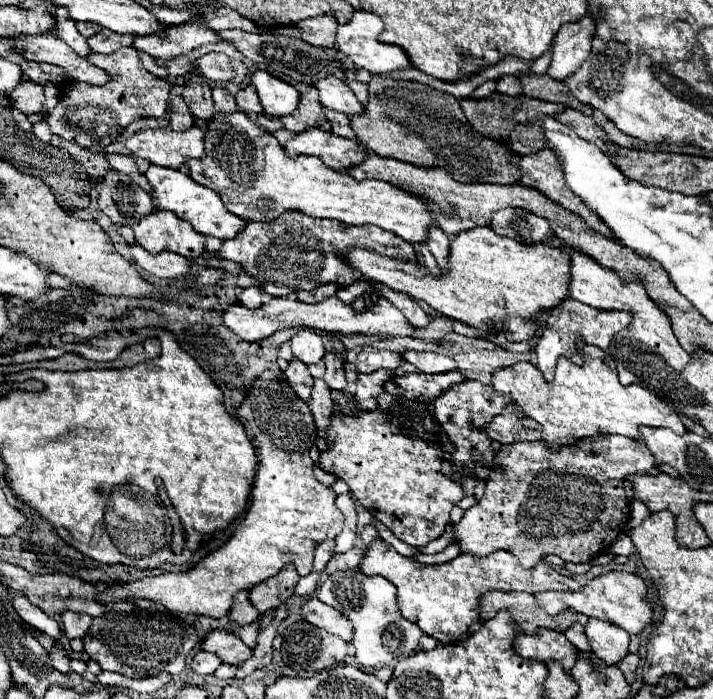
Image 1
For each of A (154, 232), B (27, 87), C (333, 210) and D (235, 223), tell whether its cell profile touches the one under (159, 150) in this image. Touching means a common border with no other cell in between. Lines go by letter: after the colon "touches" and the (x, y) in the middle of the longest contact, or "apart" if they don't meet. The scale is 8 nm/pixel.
A: apart
B: apart
C: touches (204, 150)
D: touches (165, 166)

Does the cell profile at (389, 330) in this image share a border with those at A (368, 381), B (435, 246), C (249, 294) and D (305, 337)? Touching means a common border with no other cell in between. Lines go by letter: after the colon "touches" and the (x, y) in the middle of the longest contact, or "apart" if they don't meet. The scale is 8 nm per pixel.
A: apart
B: apart
C: touches (249, 307)
D: touches (311, 328)

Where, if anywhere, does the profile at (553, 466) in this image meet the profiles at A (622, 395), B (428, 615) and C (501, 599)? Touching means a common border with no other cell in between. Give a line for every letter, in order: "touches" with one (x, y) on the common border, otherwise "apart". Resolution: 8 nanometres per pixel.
A: touches (569, 444)
B: touches (506, 551)
C: apart

